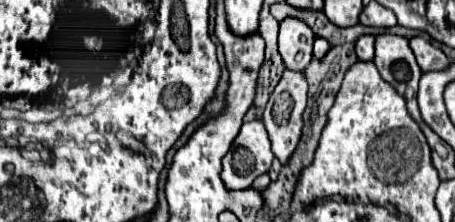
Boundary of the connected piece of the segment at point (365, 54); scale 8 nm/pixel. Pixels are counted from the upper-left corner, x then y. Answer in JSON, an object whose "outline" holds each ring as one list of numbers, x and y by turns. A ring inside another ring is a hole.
{"outline":[[363,35,357,39,355,49,357,49,357,57,361,61,373,61,373,57,375,57,375,45,373,43,375,43,375,37,371,37,371,35]]}

